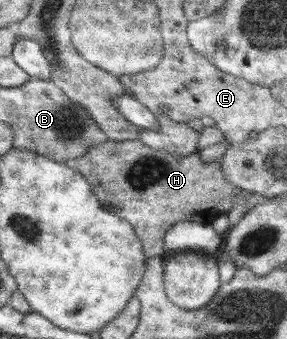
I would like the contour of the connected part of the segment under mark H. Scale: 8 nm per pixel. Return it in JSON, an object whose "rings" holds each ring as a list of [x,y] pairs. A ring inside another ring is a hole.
{"rings":[[[108,139],[96,147],[86,150],[85,156],[76,160],[68,160],[65,165],[77,169],[88,181],[92,192],[96,195],[104,209],[123,218],[141,241],[144,255],[147,258],[164,256],[164,235],[172,225],[180,221],[194,221],[211,224],[213,219],[222,214],[228,214],[234,203],[246,192],[229,183],[222,172],[222,158],[218,157],[212,163],[204,163],[199,152],[177,157],[166,150],[150,148],[142,141],[114,141]]]}

